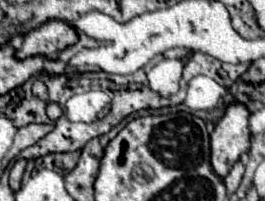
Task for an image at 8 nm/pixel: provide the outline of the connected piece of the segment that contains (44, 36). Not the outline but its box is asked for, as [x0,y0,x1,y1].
[16,20,78,58]

